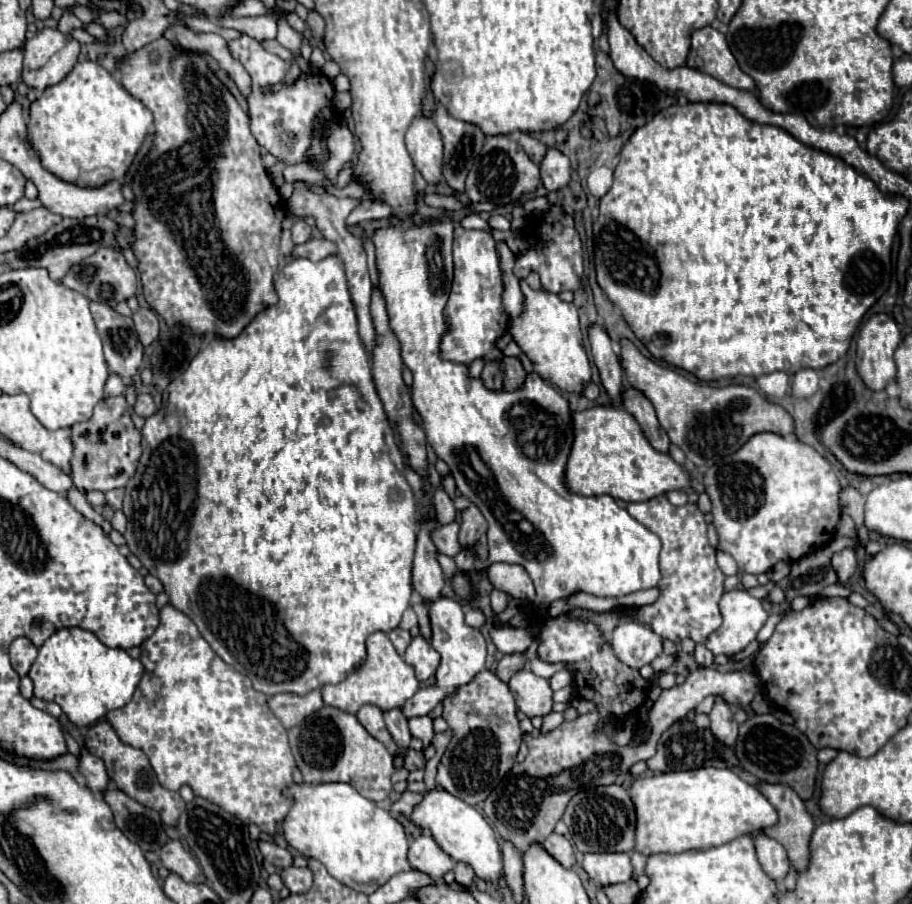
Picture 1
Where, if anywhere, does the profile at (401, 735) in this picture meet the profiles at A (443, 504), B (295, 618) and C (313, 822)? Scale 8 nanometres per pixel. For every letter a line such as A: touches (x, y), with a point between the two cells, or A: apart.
A: apart
B: apart
C: apart

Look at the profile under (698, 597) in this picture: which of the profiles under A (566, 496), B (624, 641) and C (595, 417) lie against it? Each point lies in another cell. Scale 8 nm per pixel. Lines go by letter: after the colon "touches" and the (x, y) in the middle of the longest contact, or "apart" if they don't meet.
A: touches (655, 535)
B: touches (649, 627)
C: touches (647, 499)

